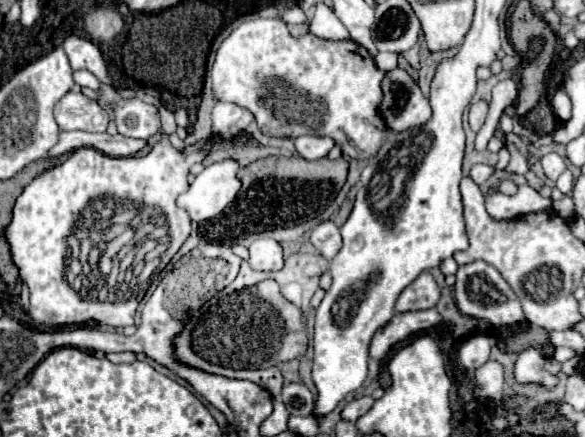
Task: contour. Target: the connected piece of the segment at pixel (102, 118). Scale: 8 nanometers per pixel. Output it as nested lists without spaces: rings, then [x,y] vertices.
[[[70,90],[58,100],[54,108],[54,120],[62,132],[106,132],[110,116],[96,100],[86,98],[82,92]]]

